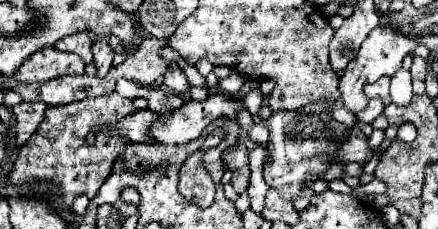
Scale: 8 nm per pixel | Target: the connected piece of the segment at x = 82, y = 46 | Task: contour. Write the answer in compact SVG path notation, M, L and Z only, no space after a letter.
M77 32L71 36L61 38L53 48L63 50L63 52L75 52L77 56L81 56L81 60L85 64L93 62L93 54L91 54L91 36L89 32Z

